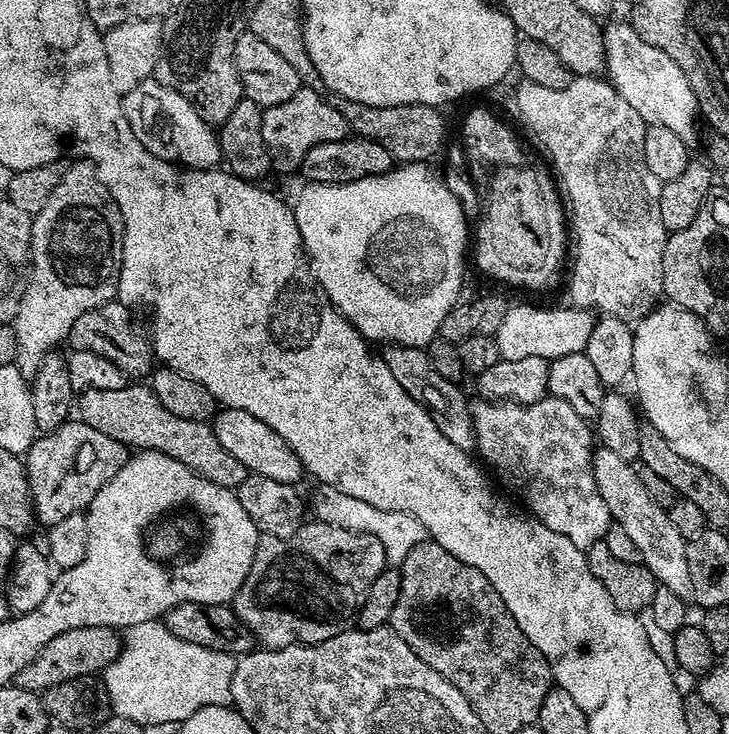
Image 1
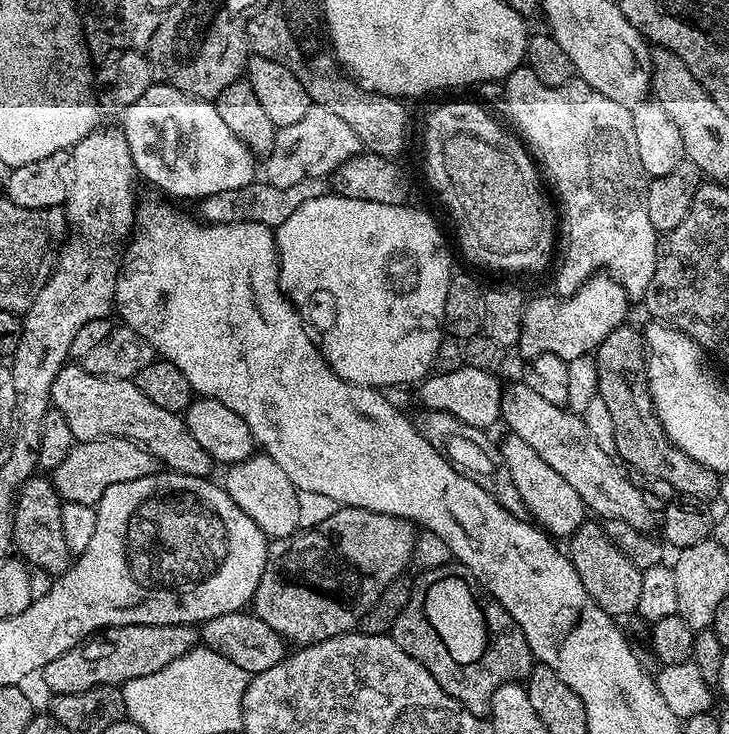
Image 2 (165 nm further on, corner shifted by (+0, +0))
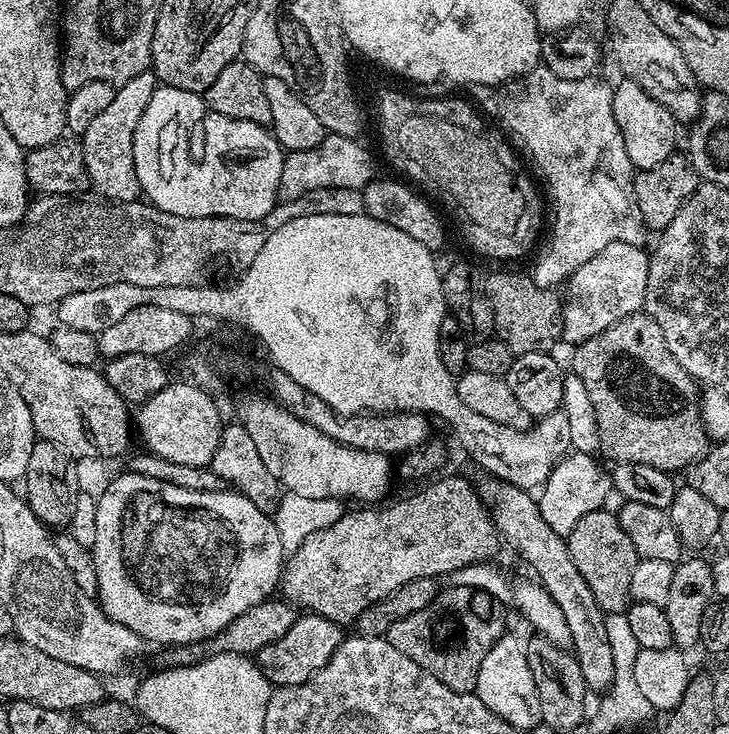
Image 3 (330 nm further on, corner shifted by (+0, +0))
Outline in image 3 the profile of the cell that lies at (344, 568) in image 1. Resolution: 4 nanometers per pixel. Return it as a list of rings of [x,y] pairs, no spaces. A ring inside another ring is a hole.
[[[444,476],[441,478],[441,480],[435,480],[436,479],[433,479],[431,482],[428,482],[433,482],[433,484],[428,484],[425,486],[424,489],[421,490],[421,492],[414,493],[413,496],[409,498],[409,500],[396,500],[393,502],[392,505],[389,506],[389,508],[364,506],[361,507],[364,508],[361,510],[361,512],[352,512],[352,510],[348,510],[345,511],[344,516],[342,518],[338,518],[338,522],[334,522],[333,524],[331,524],[330,526],[326,526],[325,528],[319,528],[318,530],[314,530],[314,534],[310,534],[306,538],[306,542],[302,542],[302,546],[298,546],[298,550],[292,552],[287,557],[282,573],[282,579],[278,585],[279,591],[282,593],[283,599],[287,600],[289,604],[296,605],[297,609],[303,610],[305,613],[313,612],[314,614],[318,614],[322,618],[330,618],[330,622],[334,622],[335,624],[341,626],[352,626],[355,625],[356,620],[362,614],[362,610],[366,610],[366,606],[374,606],[374,602],[378,602],[382,598],[386,598],[386,594],[394,594],[394,590],[398,590],[398,586],[406,586],[406,582],[414,582],[414,578],[426,578],[427,576],[433,578],[444,578],[447,577],[448,573],[453,572],[454,570],[461,568],[462,566],[470,566],[471,564],[482,564],[491,561],[493,559],[492,555],[494,555],[495,552],[499,550],[499,548],[502,548],[502,541],[499,532],[496,531],[496,524],[492,521],[491,512],[489,512],[487,506],[484,505],[480,500],[480,493],[478,491],[477,485],[473,483],[473,481],[471,484],[471,482],[468,481],[467,478],[464,476]]]

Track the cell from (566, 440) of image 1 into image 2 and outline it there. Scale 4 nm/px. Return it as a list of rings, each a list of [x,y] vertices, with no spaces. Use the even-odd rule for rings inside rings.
[[[508,434],[505,437],[500,448],[498,444],[498,456],[503,468],[510,470],[514,486],[518,486],[518,494],[527,515],[553,537],[571,538],[586,523],[586,509],[578,490],[574,490],[574,486],[570,486],[570,482],[566,482],[562,474],[546,466],[546,462],[522,438],[515,434]]]

